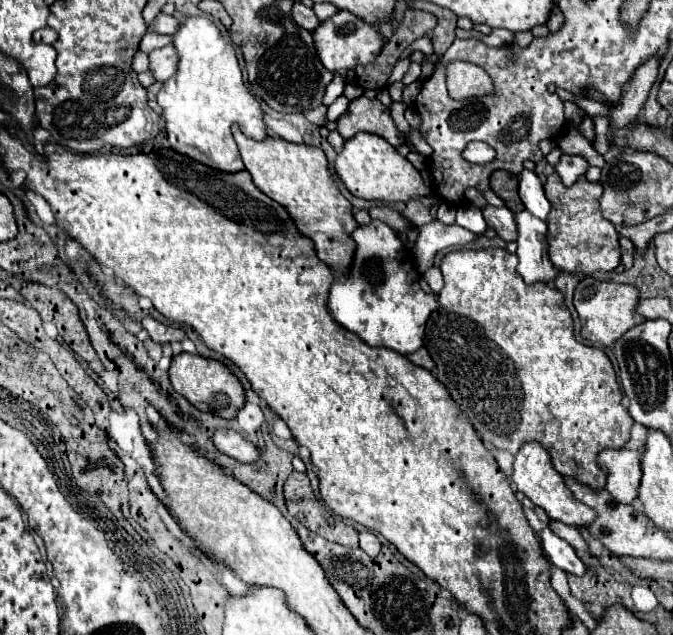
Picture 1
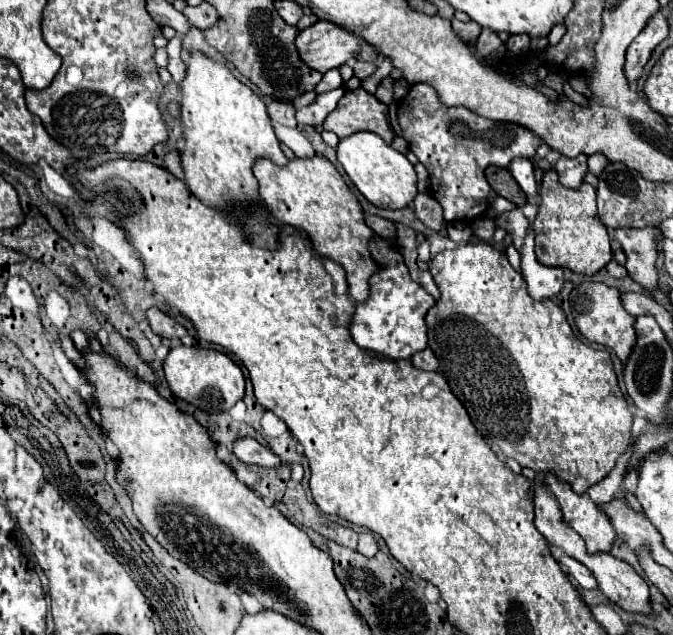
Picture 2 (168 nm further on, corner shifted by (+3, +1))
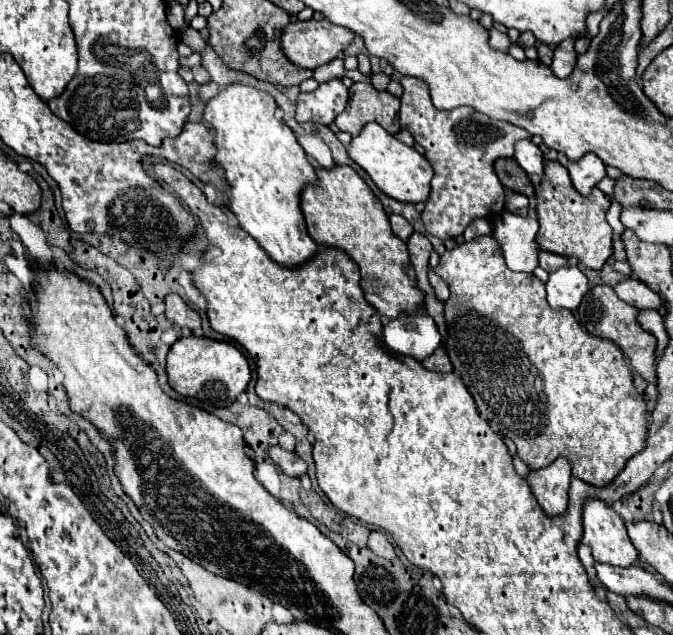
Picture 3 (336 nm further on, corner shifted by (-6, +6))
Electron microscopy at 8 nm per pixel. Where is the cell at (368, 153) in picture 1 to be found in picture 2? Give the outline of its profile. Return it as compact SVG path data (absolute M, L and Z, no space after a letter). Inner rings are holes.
M360 131L342 139L336 147L336 155L358 191L376 207L402 209L418 195L414 165L406 159L406 155L386 145L376 133Z

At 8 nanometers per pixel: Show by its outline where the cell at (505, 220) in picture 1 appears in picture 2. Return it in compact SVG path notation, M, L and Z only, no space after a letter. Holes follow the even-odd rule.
M514 209L514 211L508 211L500 217L494 217L494 221L496 221L498 227L504 227L512 235L512 243L520 251L522 243L524 243L524 237L528 233L528 225L530 225L528 219L524 217L524 213L520 209Z

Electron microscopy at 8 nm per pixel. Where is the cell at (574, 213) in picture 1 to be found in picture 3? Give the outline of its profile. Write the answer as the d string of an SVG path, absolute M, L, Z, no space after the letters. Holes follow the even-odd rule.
M547 162L545 174L541 180L541 190L537 192L537 216L539 216L539 232L537 242L541 250L555 252L559 256L575 256L591 270L601 270L603 264L613 254L611 244L611 226L605 220L605 212L611 206L609 196L605 196L599 188L593 188L591 196L581 196L567 174L567 168L559 162Z

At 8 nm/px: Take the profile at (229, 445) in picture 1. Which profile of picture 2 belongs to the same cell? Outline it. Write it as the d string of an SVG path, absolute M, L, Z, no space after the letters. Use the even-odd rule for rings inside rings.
M244 437L238 439L234 443L234 453L240 461L248 463L248 465L260 465L260 467L278 467L282 461L276 453L272 453L268 447L260 445L256 439L252 437Z

